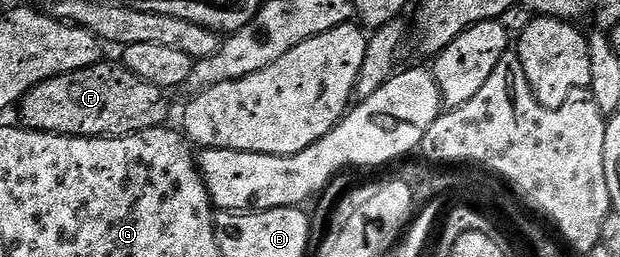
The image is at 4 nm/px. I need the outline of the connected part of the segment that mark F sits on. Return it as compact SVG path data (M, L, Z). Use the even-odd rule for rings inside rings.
M100 62L85 70L73 70L49 78L29 89L17 105L22 127L33 132L56 132L58 136L128 136L150 128L161 128L168 123L167 96L164 89L153 86L137 74L133 74L122 63Z

